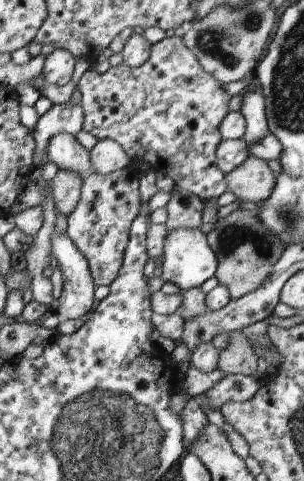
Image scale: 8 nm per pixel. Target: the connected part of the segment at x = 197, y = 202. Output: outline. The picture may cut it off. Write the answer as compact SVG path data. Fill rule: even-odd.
M176 188L167 207L166 230L197 229L201 225L205 201L187 189Z

